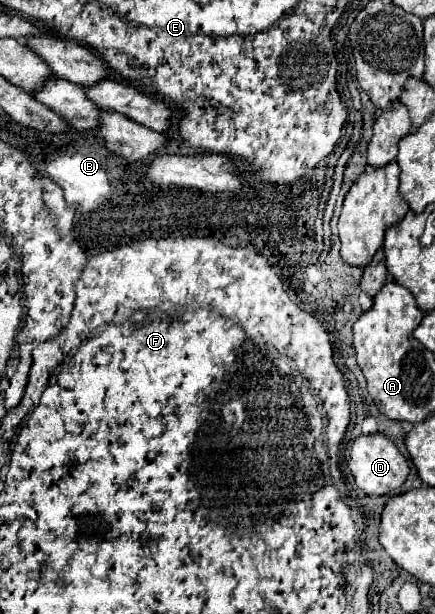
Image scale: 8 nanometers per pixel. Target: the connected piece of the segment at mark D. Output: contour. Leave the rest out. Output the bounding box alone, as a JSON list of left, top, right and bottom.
[347,433,409,495]

